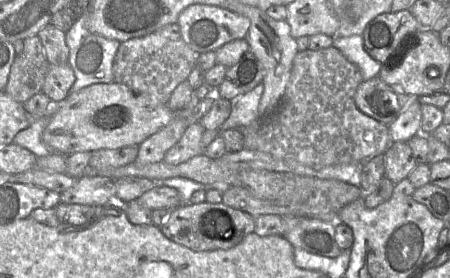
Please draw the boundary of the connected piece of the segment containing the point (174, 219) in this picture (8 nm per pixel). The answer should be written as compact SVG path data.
M223 202L188 203L173 209L160 229L167 238L193 251L226 250L234 247L244 237L254 232L255 217Z

